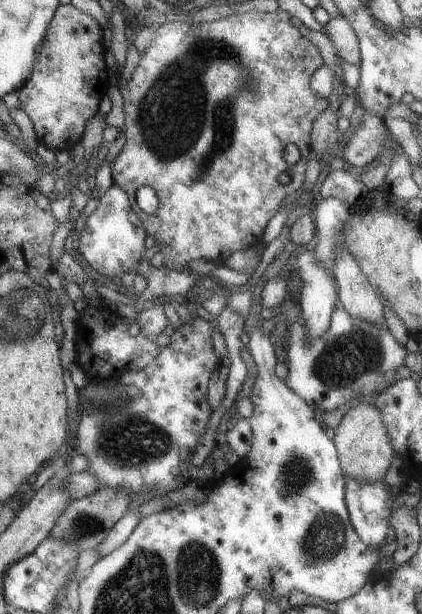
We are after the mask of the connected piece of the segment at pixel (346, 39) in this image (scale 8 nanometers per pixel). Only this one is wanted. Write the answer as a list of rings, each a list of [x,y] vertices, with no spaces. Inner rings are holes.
[[[337,17],[329,19],[322,26],[325,29],[324,33],[336,48],[338,56],[350,64],[359,63],[360,49],[358,39],[353,28],[347,23],[347,20]]]

